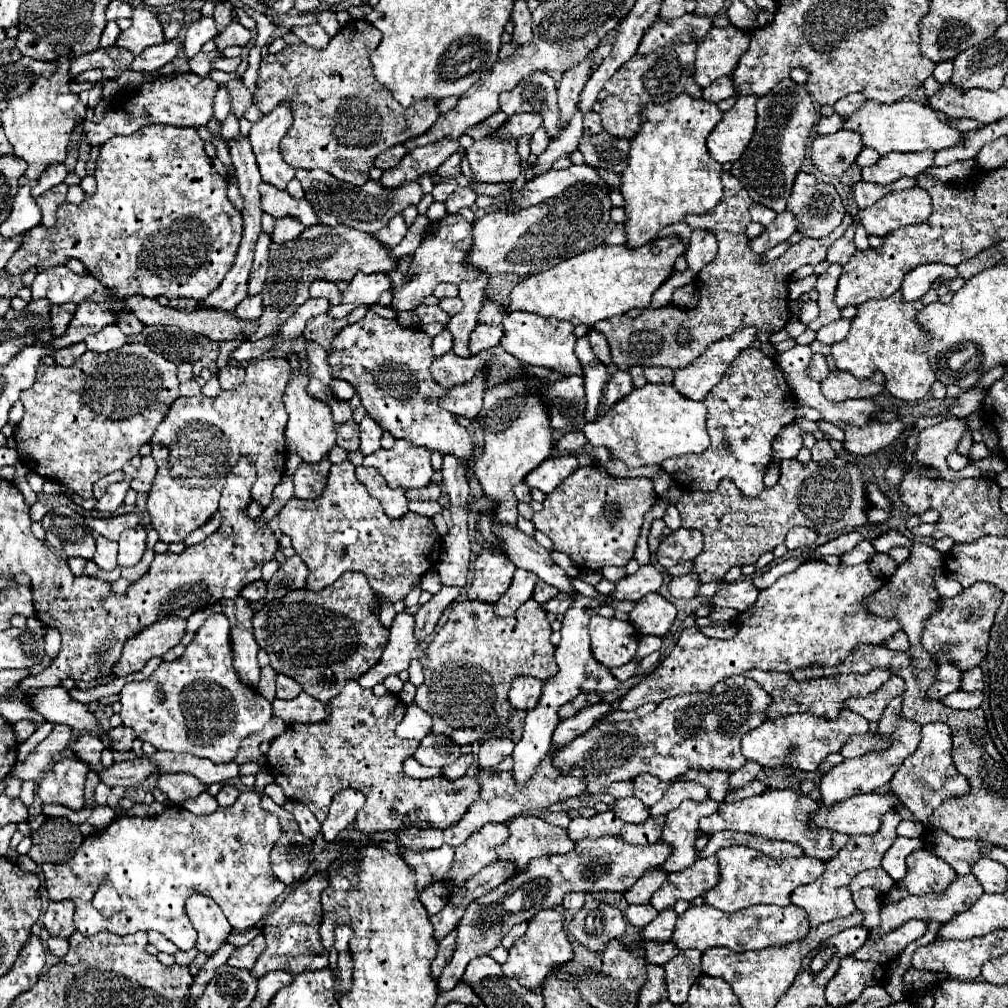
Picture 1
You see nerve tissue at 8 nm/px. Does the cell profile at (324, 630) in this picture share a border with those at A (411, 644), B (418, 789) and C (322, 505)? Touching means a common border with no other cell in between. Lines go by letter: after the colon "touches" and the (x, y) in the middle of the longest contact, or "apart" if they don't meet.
A: touches (379, 657)
B: touches (341, 690)
C: touches (359, 572)

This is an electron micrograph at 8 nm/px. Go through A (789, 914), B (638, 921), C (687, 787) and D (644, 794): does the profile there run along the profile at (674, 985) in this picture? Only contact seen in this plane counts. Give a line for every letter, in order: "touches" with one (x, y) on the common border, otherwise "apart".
A: touches (693, 949)
B: apart
C: apart
D: apart

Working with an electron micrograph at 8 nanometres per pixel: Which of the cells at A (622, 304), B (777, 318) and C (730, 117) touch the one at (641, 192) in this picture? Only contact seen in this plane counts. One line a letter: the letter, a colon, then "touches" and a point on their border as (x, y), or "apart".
A: touches (639, 246)
B: touches (714, 206)
C: touches (706, 142)

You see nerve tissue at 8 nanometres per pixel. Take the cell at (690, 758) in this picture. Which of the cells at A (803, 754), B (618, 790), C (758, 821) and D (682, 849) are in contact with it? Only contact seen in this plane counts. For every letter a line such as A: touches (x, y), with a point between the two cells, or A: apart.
A: touches (745, 734)
B: touches (616, 782)
C: apart
D: apart

